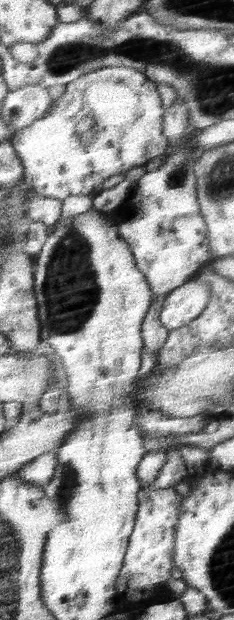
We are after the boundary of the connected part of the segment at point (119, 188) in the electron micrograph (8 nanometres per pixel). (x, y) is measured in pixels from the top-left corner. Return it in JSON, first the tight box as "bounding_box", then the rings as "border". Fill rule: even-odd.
{"bounding_box":[93,167,146,214],"border":[[[144,167],[130,171],[128,179],[125,179],[122,183],[111,189],[104,189],[103,191],[98,192],[93,197],[94,207],[101,212],[106,211],[111,214],[117,207],[121,207],[123,201],[128,200],[128,197],[136,192],[138,180],[144,175],[146,175],[146,169],[144,169]]]}

